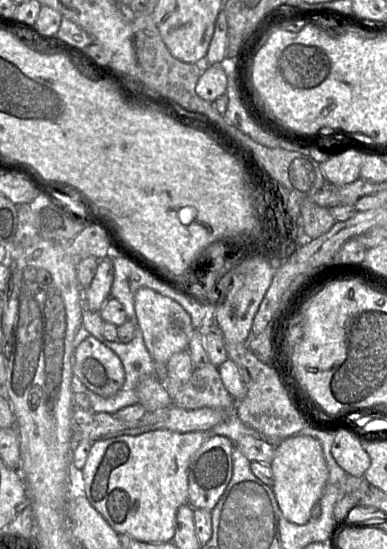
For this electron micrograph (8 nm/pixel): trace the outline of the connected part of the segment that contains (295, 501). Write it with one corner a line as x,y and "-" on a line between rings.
309,435
290,436
275,445
274,457
269,466
273,473
271,488
283,516
294,524
306,524
313,506
323,494
328,478
321,443

